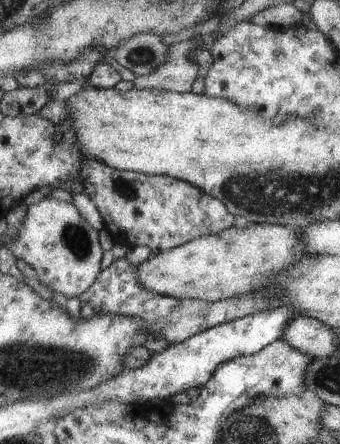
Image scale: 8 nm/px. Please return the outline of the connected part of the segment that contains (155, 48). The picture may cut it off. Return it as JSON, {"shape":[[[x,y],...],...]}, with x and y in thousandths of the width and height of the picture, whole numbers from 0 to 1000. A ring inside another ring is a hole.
{"shape":[[[412,74],[350,99],[332,128],[400,171],[438,169],[476,149],[494,106],[462,77]]]}

